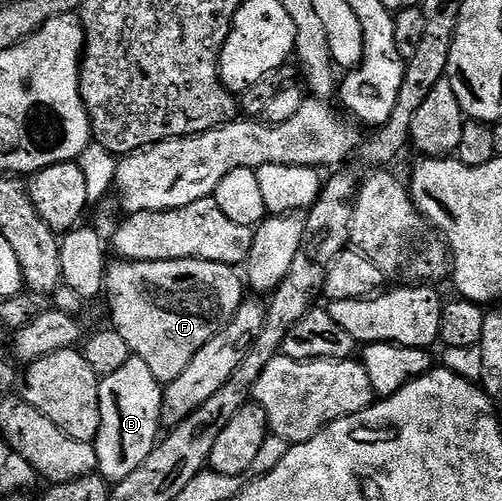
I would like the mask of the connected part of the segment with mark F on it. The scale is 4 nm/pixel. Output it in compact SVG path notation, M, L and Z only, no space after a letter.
M196 258L161 260L160 262L140 262L139 260L115 259L106 270L104 301L110 307L113 331L128 342L131 353L148 365L148 370L158 379L159 384L170 384L180 374L184 366L196 358L198 351L234 317L236 310L244 303L242 288L244 280L233 267L220 262L208 262Z

